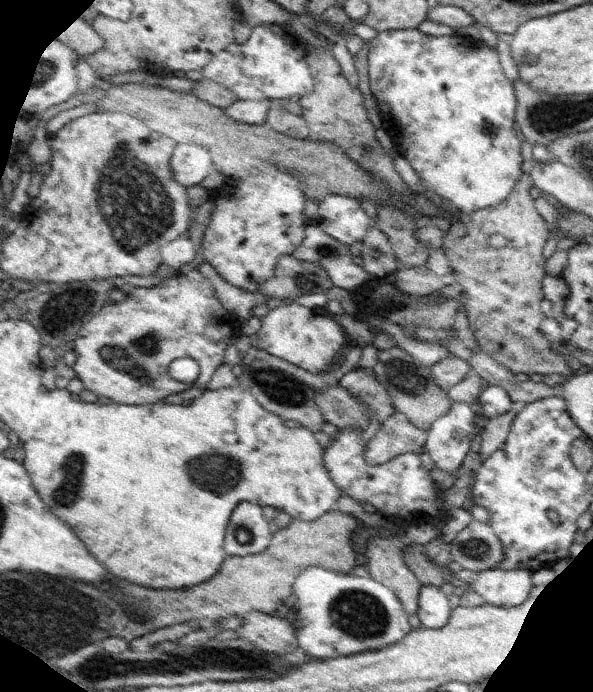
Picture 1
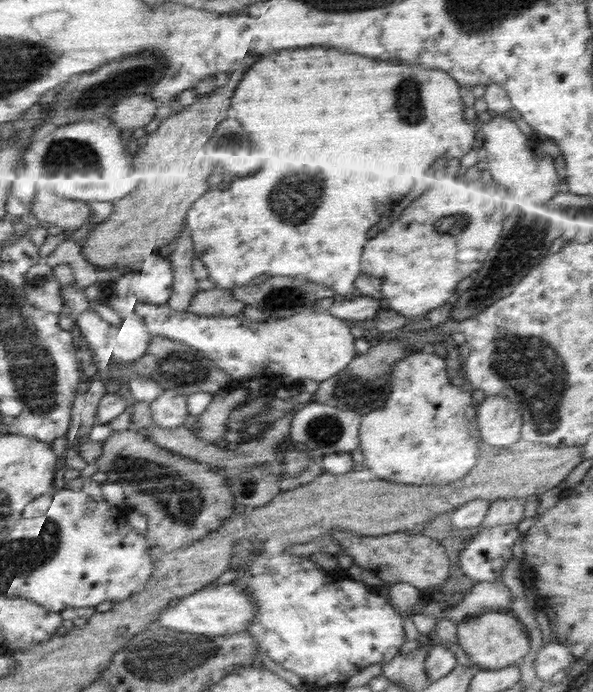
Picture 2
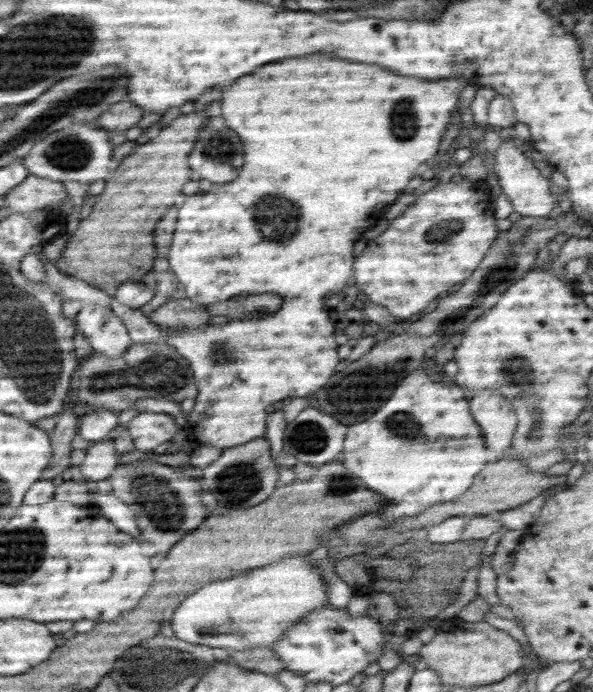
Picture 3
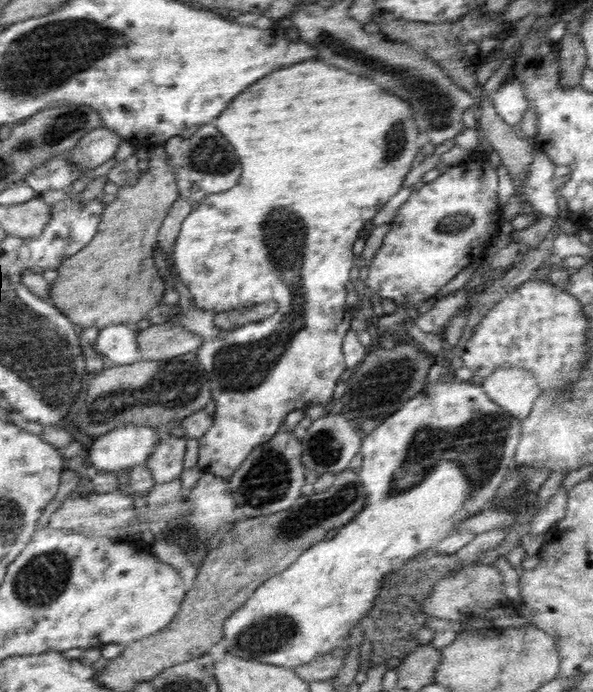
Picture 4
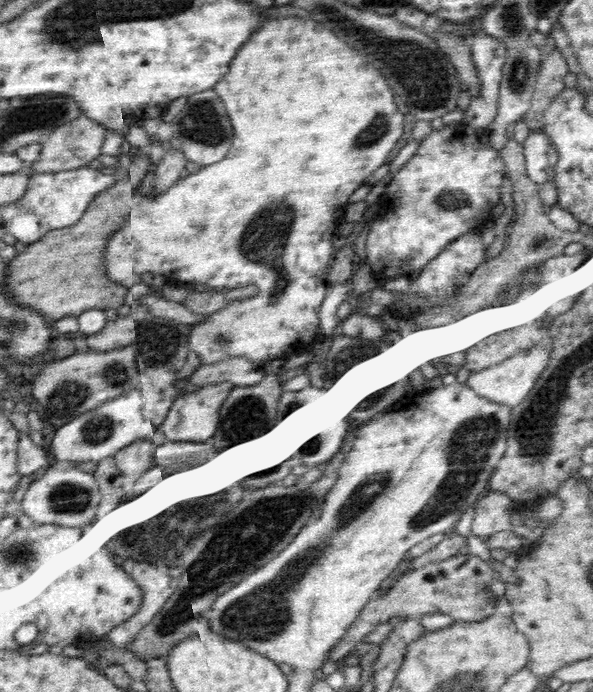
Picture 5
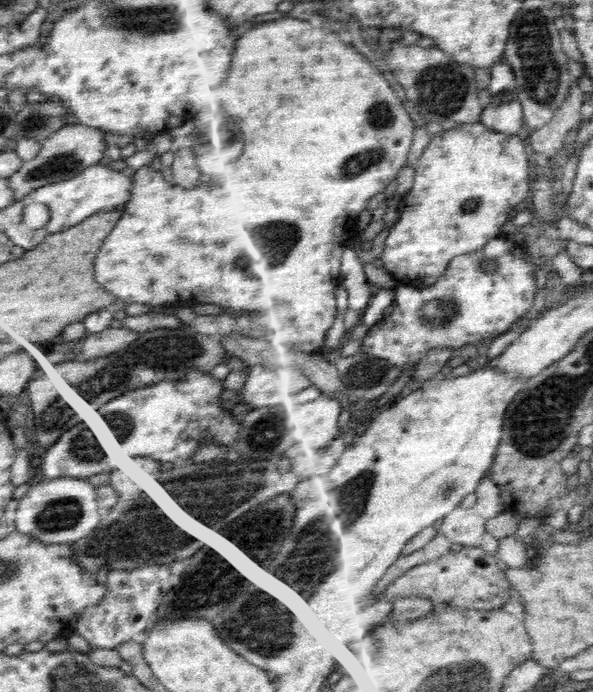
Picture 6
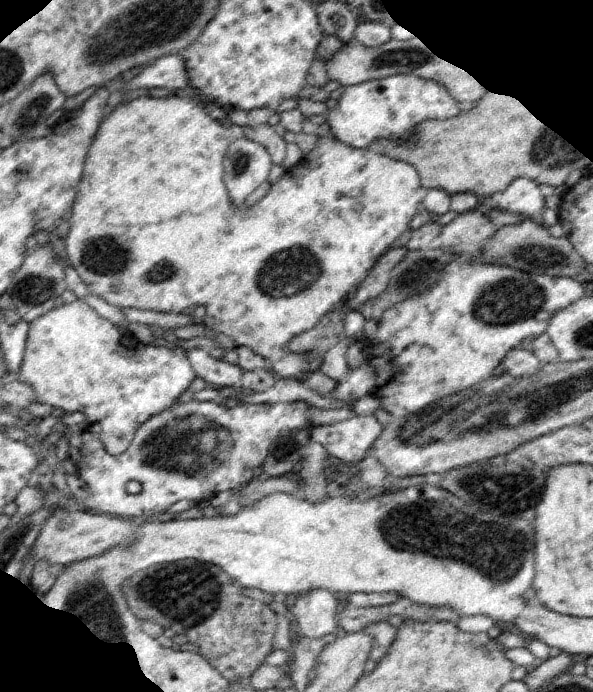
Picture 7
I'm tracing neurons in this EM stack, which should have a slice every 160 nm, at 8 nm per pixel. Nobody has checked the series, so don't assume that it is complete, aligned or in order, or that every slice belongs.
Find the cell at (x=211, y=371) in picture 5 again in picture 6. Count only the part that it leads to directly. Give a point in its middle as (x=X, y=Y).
(x=264, y=390)

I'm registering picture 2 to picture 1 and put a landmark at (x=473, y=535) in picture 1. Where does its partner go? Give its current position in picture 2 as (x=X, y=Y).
(x=47, y=296)

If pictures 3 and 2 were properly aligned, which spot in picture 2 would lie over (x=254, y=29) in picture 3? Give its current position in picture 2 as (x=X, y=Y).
(x=242, y=39)

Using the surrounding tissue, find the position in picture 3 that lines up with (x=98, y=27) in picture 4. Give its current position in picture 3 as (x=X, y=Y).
(x=111, y=10)

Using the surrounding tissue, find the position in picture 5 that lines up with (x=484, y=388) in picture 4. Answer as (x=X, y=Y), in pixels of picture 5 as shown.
(x=475, y=392)

